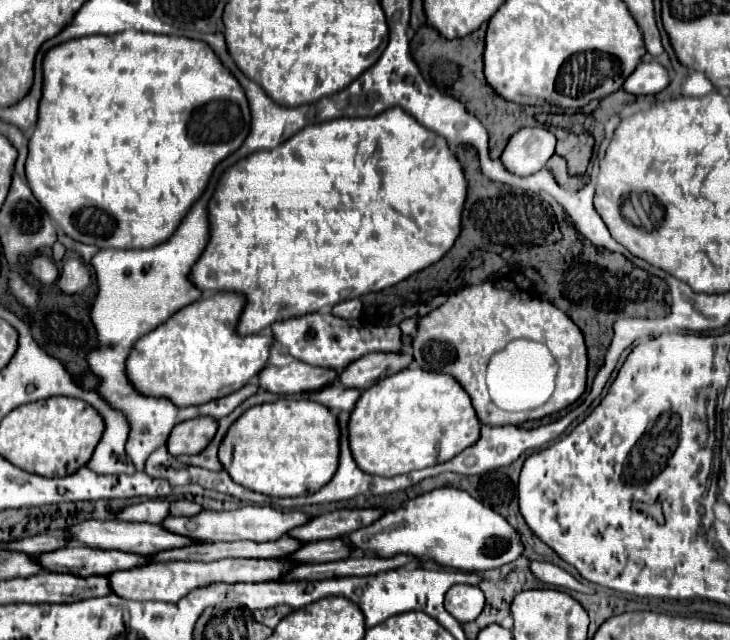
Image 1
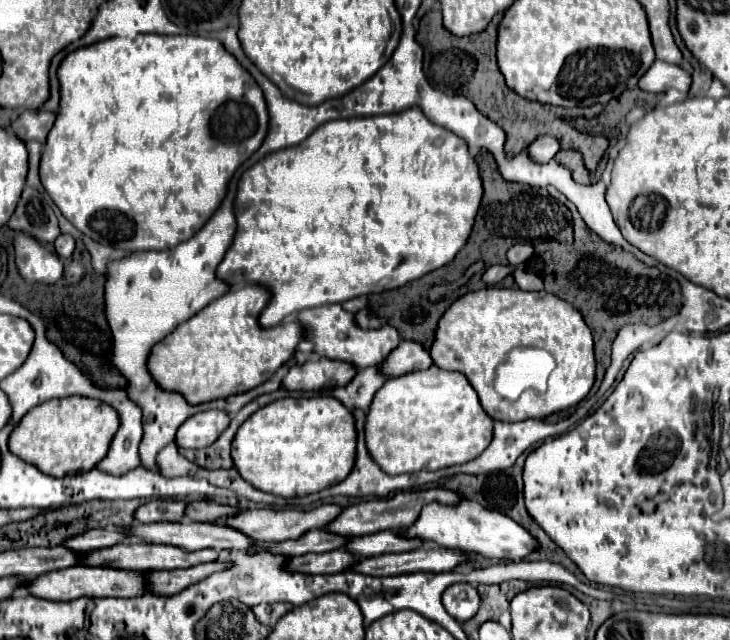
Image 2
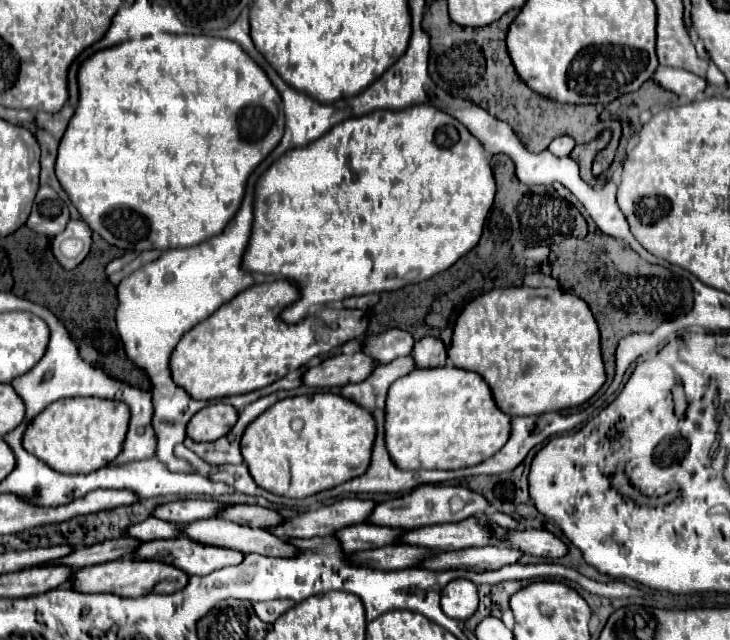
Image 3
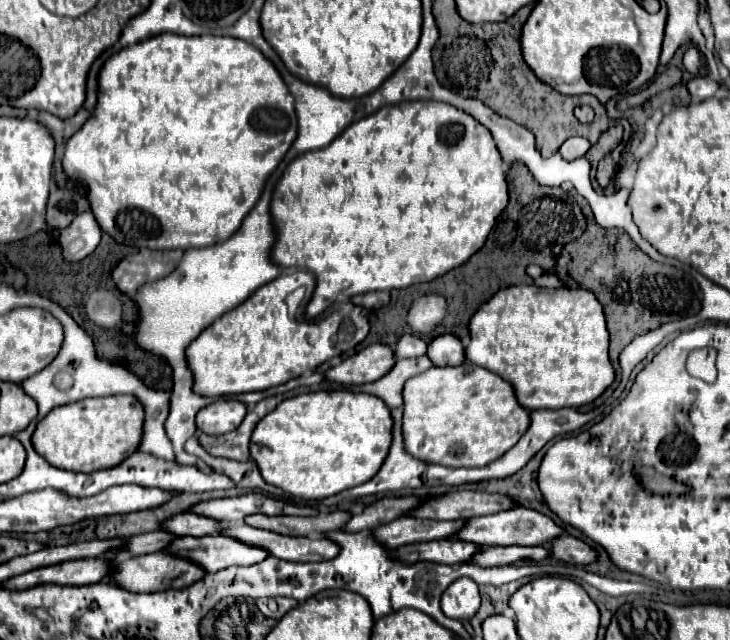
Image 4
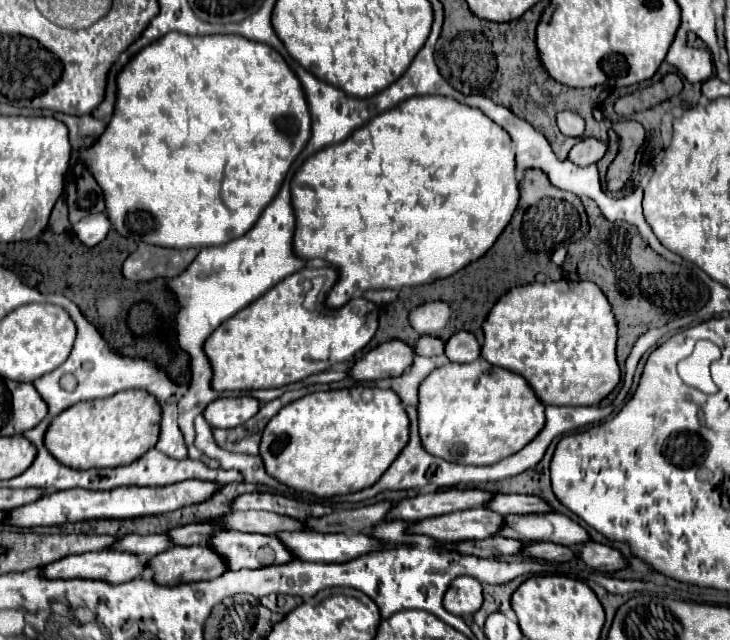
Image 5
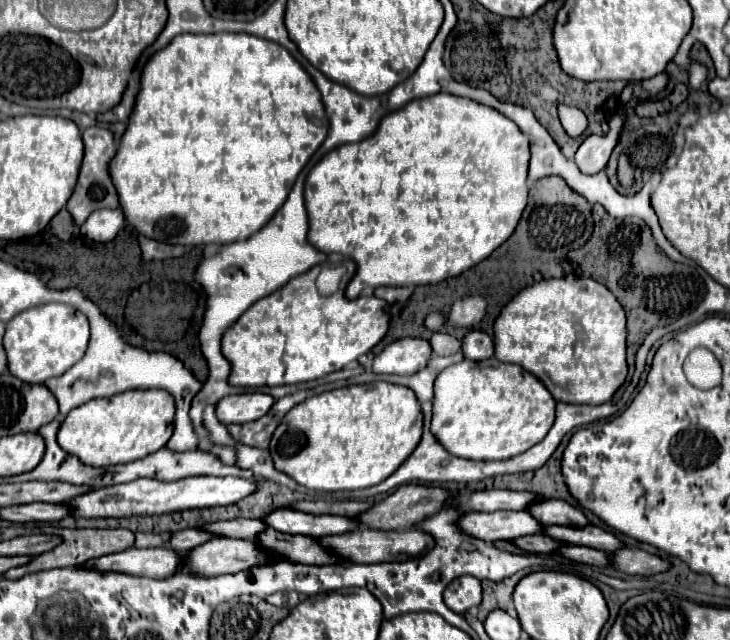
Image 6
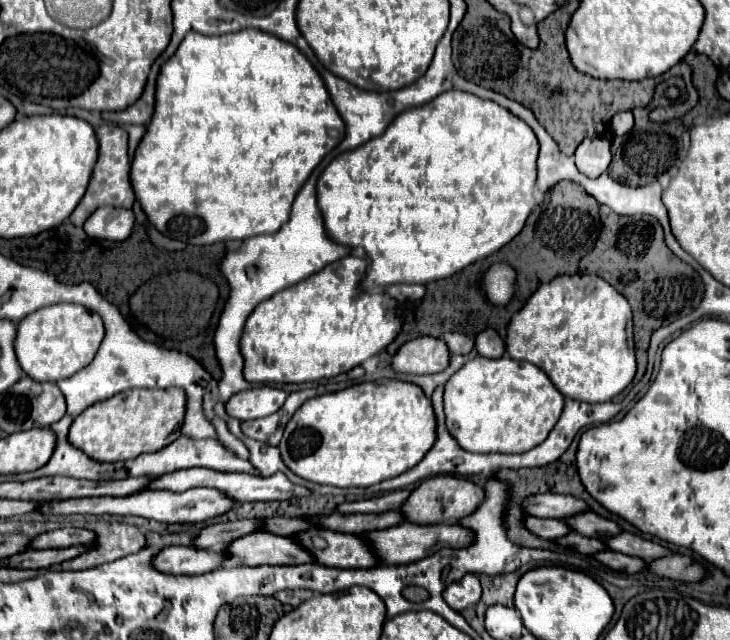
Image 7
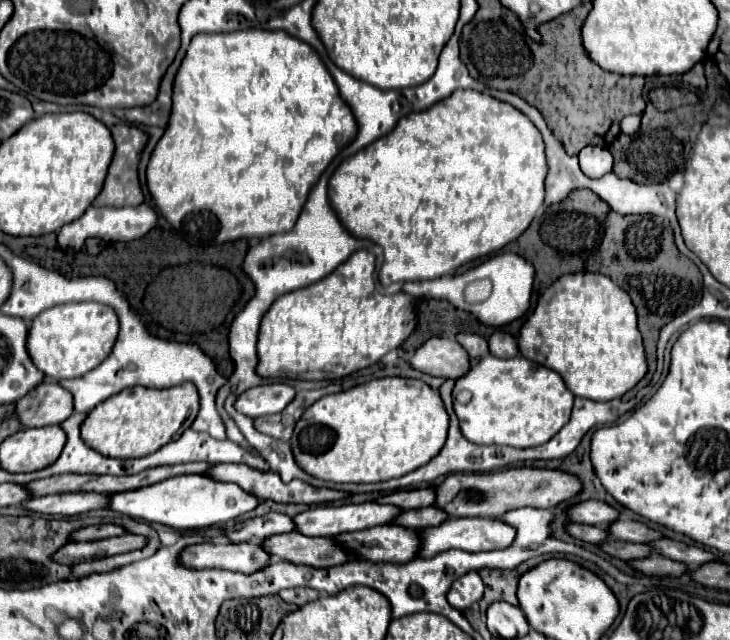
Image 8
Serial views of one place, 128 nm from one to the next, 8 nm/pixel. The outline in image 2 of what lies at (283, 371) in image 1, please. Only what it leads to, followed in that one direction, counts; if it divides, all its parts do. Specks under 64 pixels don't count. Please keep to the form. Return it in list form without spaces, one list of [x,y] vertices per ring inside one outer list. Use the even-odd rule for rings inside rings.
[[[318,358],[310,360],[302,366],[292,366],[282,386],[288,390],[322,390],[322,388],[336,388],[346,386],[356,376],[356,368],[342,360]]]

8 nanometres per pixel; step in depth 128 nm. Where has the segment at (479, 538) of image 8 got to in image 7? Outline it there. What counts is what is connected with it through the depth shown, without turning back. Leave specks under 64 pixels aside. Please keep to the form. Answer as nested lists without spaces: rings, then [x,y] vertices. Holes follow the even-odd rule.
[[[404,522],[392,526],[388,530],[368,532],[372,540],[376,540],[376,548],[380,548],[380,556],[384,556],[384,564],[408,564],[422,560],[440,548],[468,548],[476,542],[476,534],[462,524],[412,524]]]

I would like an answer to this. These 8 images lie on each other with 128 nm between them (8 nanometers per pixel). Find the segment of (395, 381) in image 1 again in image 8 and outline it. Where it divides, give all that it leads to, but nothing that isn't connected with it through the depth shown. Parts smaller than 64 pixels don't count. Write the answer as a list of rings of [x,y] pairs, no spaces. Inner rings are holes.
[[[486,356],[470,368],[468,376],[456,382],[452,398],[460,430],[468,440],[514,448],[532,448],[548,442],[570,422],[574,406],[574,394],[566,388],[562,376],[524,356],[510,360]]]

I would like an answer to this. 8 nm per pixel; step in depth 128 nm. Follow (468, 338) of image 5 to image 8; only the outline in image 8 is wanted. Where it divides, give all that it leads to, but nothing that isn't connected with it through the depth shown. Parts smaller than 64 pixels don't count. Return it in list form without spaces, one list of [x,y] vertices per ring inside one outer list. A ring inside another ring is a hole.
[[[496,330],[490,336],[488,344],[490,344],[490,354],[496,356],[496,358],[514,358],[514,356],[520,354],[516,338],[510,332],[504,332],[504,330]]]

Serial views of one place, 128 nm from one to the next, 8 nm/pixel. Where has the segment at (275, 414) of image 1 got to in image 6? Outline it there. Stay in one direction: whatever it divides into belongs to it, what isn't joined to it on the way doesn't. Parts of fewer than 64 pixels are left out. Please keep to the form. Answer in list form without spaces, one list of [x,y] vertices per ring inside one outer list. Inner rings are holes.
[[[372,382],[330,390],[292,408],[270,444],[274,466],[310,490],[370,488],[408,460],[422,438],[424,414],[416,394],[398,384]]]

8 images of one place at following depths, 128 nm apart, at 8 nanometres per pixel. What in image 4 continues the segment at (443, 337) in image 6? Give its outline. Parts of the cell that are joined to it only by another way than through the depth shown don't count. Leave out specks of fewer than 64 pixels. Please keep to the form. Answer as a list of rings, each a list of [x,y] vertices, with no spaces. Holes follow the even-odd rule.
[[[404,334],[396,344],[394,352],[398,358],[418,358],[428,352],[428,344],[414,334]]]

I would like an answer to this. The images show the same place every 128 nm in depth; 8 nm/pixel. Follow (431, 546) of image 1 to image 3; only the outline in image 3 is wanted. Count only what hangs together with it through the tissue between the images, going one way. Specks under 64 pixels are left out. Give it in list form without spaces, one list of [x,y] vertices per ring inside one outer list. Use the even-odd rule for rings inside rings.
[[[524,528],[520,532],[504,534],[502,538],[508,538],[508,540],[504,540],[508,546],[516,546],[524,554],[530,554],[530,556],[558,560],[558,558],[564,558],[568,554],[568,546],[556,534],[546,532],[546,530]]]

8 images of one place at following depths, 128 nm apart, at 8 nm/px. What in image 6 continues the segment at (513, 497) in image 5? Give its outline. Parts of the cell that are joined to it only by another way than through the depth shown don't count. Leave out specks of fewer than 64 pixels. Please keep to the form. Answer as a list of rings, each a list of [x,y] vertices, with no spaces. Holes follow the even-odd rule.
[[[544,500],[544,504],[536,504],[536,508],[528,510],[544,524],[556,526],[586,526],[588,518],[584,512],[564,500]]]

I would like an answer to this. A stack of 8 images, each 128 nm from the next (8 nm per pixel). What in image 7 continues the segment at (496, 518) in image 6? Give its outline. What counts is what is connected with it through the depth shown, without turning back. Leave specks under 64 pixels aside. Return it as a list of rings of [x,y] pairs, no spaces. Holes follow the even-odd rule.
[[[528,516],[526,518],[526,526],[534,534],[538,534],[542,538],[550,538],[550,540],[562,538],[562,536],[572,532],[572,528],[566,524],[566,520],[554,520],[554,518],[534,518],[534,516]]]

